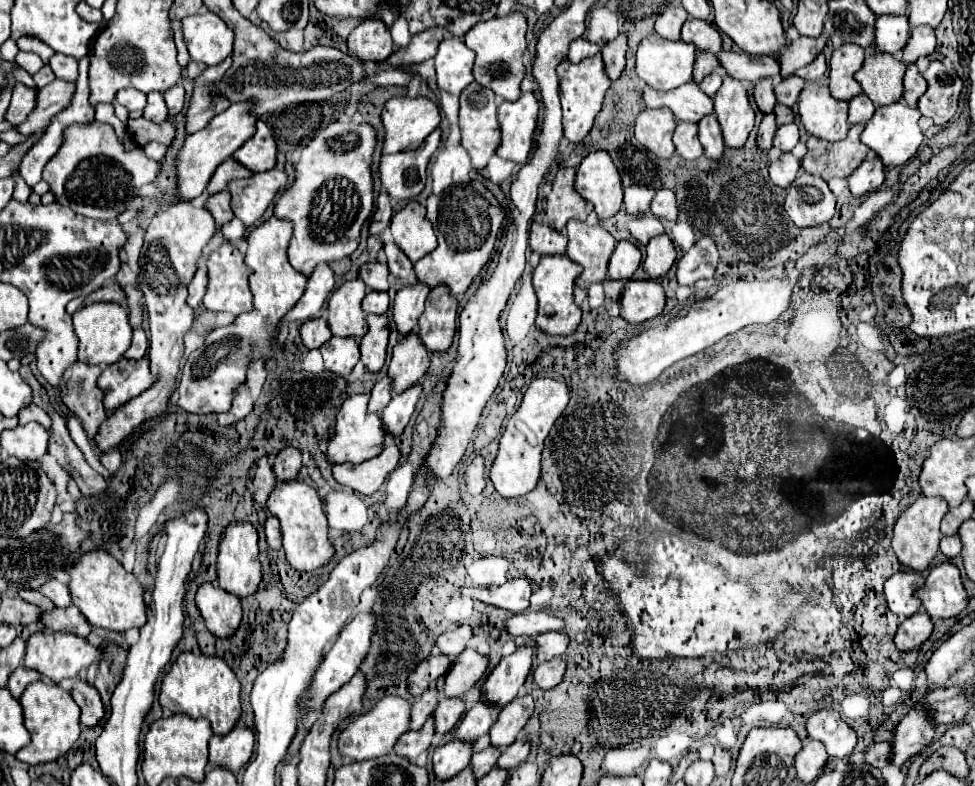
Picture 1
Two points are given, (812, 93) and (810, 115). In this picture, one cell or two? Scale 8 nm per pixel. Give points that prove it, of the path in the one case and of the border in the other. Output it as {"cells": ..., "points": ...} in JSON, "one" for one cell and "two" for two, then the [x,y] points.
{"cells":"one","points":[[810,104]]}

